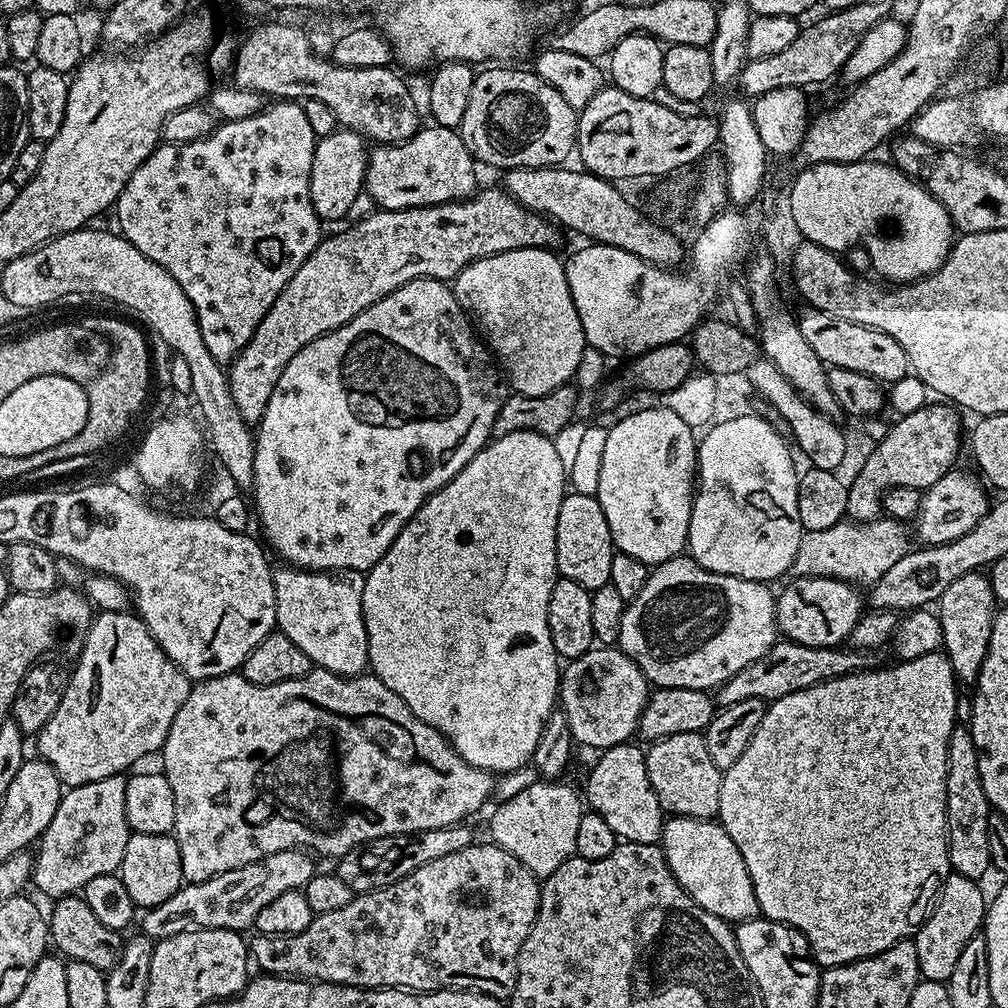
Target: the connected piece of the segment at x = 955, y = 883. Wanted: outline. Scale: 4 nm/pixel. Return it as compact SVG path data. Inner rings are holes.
M949 871L948 877L940 883L939 893L924 919L924 925L917 930L914 943L918 950L918 966L925 980L946 982L954 974L954 966L962 954L962 949L970 938L974 938L984 927L986 896L977 881L962 874Z

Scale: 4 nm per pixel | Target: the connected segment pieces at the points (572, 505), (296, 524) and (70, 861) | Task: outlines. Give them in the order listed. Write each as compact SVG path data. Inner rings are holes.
M569 491L558 509L556 531L556 571L563 579L578 582L578 586L595 590L608 583L614 545L606 514L595 496Z
M411 280L411 281L410 281L410 282L406 282L406 283L405 283L405 284L404 284L404 285L403 285L403 286L401 286L401 288L399 288L399 289L398 289L398 290L394 290L394 291L393 291L393 292L391 292L391 293L390 293L390 294L386 294L386 295L385 295L385 296L383 296L383 297L382 297L382 299L381 299L381 300L379 300L379 301L378 301L378 302L374 302L374 303L373 303L373 304L372 304L372 305L370 305L370 307L368 307L368 308L367 308L367 309L366 309L366 310L362 310L362 314L358 314L358 315L357 315L357 316L356 316L356 317L355 317L355 318L354 318L354 319L353 319L353 320L352 320L352 321L351 321L351 322L349 322L349 324L344 324L344 325L342 325L342 327L340 327L340 328L335 328L335 330L333 330L333 331L332 331L332 332L328 332L328 333L326 333L326 335L325 335L325 336L320 336L320 337L319 337L319 338L317 338L317 339L316 339L316 340L315 340L315 341L314 341L314 342L310 342L310 343L309 343L309 344L307 344L307 345L306 345L306 346L305 346L305 347L304 347L304 348L303 348L303 349L302 349L302 350L298 350L298 354L294 354L294 358L290 358L290 362L286 362L286 370L282 370L282 378L278 378L278 382L277 382L277 383L276 383L276 385L275 385L275 386L274 386L274 394L270 394L270 402L269 402L269 403L268 403L268 405L267 405L267 406L266 406L266 410L265 410L265 411L264 411L264 416L263 416L263 417L262 417L262 418L261 418L261 420L260 420L260 422L259 422L259 425L258 425L258 427L257 427L257 428L256 428L256 429L255 429L255 432L254 432L254 435L255 435L255 437L256 437L256 453L255 453L255 454L254 454L254 482L253 482L253 483L252 483L252 487L251 487L251 489L250 489L250 492L251 492L251 495L252 495L252 494L254 494L254 495L256 495L256 504L255 504L255 500L254 500L254 512L255 512L255 515L256 515L256 516L257 516L257 517L258 517L258 524L259 524L259 520L260 520L260 528L261 528L261 530L262 530L262 531L264 531L264 536L265 536L265 538L266 538L266 539L268 539L268 544L269 544L269 545L268 545L268 544L267 544L267 547L268 547L268 548L269 548L269 549L271 549L271 548L270 548L270 547L272 547L272 548L273 548L273 550L274 550L274 551L276 551L276 552L277 552L277 554L278 554L278 555L280 555L280 556L281 556L281 558L282 558L282 559L284 559L284 560L281 560L281 561L283 561L283 563L284 563L284 564L285 564L285 565L288 565L288 566L291 566L291 567L294 567L294 568L307 568L307 569L308 569L308 571L310 571L310 572L327 572L327 573L329 573L329 574L340 574L340 573L344 573L344 574L347 574L347 573L350 573L350 572L362 572L362 573L367 573L367 571L368 571L368 569L369 569L369 568L372 568L372 567L373 567L373 566L374 566L374 565L376 565L376 563L378 563L378 562L379 562L379 560L380 560L380 559L381 559L381 558L382 558L382 554L386 554L386 550L390 550L390 546L391 546L391 545L392 545L392 543L393 543L393 542L394 542L394 538L398 538L398 534L399 534L399 533L400 533L400 531L401 531L401 530L402 530L402 526L406 526L406 522L410 522L410 518L414 518L414 514L415 514L415 513L416 513L416 511L417 511L417 510L418 510L418 509L420 509L420 508L421 508L421 507L422 507L422 505L423 505L423 504L425 504L425 502L427 502L427 501L428 501L428 500L429 500L429 498L430 498L430 497L431 497L431 496L433 496L433 494L435 494L435 493L436 493L436 492L437 492L437 491L438 491L438 489L439 489L439 488L444 488L444 487L445 487L445 486L447 486L447 485L448 485L448 484L449 484L449 482L450 482L450 481L451 481L451 480L453 480L453 479L454 479L454 477L455 477L455 476L457 476L457 474L458 474L458 473L460 473L460 471L462 471L462 469L464 469L464 467L465 467L465 466L466 466L466 462L470 462L470 458L474 458L474 454L478 454L478 453L479 453L479 452L480 452L480 450L481 450L481 448L483 448L483 447L484 447L484 445L485 445L485 444L487 444L487 443L488 443L488 441L489 441L489 439L490 439L490 437L491 437L491 436L492 436L492 427L493 427L493 426L494 426L494 422L495 422L495 421L496 421L496 419L497 419L497 418L498 418L498 410L502 410L502 406L503 406L503 405L504 405L504 401L505 401L505 399L506 399L506 391L505 391L505 392L504 392L504 388L505 388L505 389L506 389L506 384L505 384L505 381L504 381L504 380L503 380L503 379L502 379L502 372L501 372L501 369L500 369L500 368L499 368L499 367L497 367L497 365L496 365L496 364L495 364L495 363L494 363L494 357L493 357L493 355L492 355L492 353L491 353L491 351L489 351L489 349L488 349L488 348L487 348L487 347L486 347L486 345L485 345L485 343L484 343L484 341L483 341L483 339L481 339L481 337L480 337L480 336L479 336L479 335L478 335L478 332L477 332L477 329L476 329L476 328L475 328L475 327L474 327L474 325L473 325L473 323L472 323L472 321L471 321L471 319L470 319L470 317L469 317L469 315L468 315L468 313L466 313L466 312L464 312L464 311L463 311L463 310L462 310L462 306L461 306L461 305L460 305L460 303L459 303L459 302L458 302L458 298L457 298L457 297L456 297L456 294L455 294L455 291L453 291L453 289L452 289L452 288L451 288L451 287L449 287L449 285L448 285L448 284L447 284L447 283L445 283L445 281L442 281L442 280Z
M123 775L102 778L98 782L90 782L77 788L68 788L61 795L60 801L58 802L58 810L54 810L54 818L50 818L50 826L46 826L46 830L40 835L38 847L35 849L34 859L32 861L32 884L34 888L37 888L44 896L52 896L51 898L70 896L83 890L86 882L91 882L93 878L98 878L102 874L115 873L122 862L122 854L126 854L126 842L128 841L129 835L130 829L126 822L126 779Z

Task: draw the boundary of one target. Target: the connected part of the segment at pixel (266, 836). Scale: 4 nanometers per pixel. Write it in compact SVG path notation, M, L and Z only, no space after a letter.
M313 667L312 671L302 678L278 682L274 686L254 686L254 682L246 682L246 678L240 675L239 671L193 683L186 702L182 702L178 714L174 714L174 722L170 722L170 734L166 734L163 756L162 771L170 782L170 790L174 790L174 835L178 850L182 854L182 874L189 884L206 882L218 874L226 874L226 870L250 866L250 862L258 862L270 854L278 854L291 848L311 850L317 857L339 858L357 848L359 844L365 844L374 838L406 836L414 832L459 824L467 821L467 816L474 815L487 802L494 780L493 773L483 772L482 769L467 764L452 749L450 742L441 732L422 722L422 718L418 718L414 710L410 710L410 706L406 706L406 702L402 702L402 698L398 698L398 694L394 694L394 690L390 690L390 686L386 686L376 676L339 676L330 670L317 667Z

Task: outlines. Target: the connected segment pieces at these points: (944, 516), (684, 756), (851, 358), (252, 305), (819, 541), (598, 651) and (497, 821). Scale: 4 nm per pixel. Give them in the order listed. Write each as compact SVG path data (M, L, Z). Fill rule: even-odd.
M953 470L938 478L934 486L923 489L920 510L914 517L916 532L920 535L919 543L931 546L954 542L954 538L962 538L962 534L974 530L974 526L978 526L978 522L988 513L990 507L990 499L988 500L983 487L985 485L979 475L971 476L968 472Z
M701 733L674 734L649 743L646 748L646 774L650 774L650 786L654 786L654 794L658 794L658 802L665 813L699 820L719 817L722 770L714 766L714 758L710 758L710 750L706 750Z
M804 306L801 309L801 312L798 312L798 319L802 338L806 338L806 342L810 342L814 354L818 354L818 358L828 368L858 370L858 374L866 374L888 386L897 384L902 378L910 375L906 350L902 350L902 346L898 342L894 342L894 338L890 338L890 334L882 334L882 330L870 330L870 326L858 326L854 322L842 322L842 318L834 318L817 308Z
M272 102L250 118L217 123L216 129L206 138L198 138L194 142L185 144L161 143L150 154L150 158L146 158L146 162L142 162L142 166L134 170L122 194L116 199L114 213L116 212L116 220L120 223L119 235L125 236L135 248L142 250L146 258L158 262L158 266L165 268L174 278L174 282L182 286L182 290L186 292L186 298L190 300L196 311L198 330L202 330L202 342L206 342L206 350L210 350L210 354L214 354L216 360L231 362L236 359L246 346L246 342L250 342L266 310L274 306L274 298L282 294L286 282L290 282L290 278L298 274L298 266L302 266L302 262L306 262L306 258L310 258L310 254L320 245L322 221L310 202L310 170L314 162L317 139L299 103Z
M891 518L867 520L861 524L841 522L830 526L830 530L805 532L802 542L798 542L798 554L794 554L790 572L793 577L817 576L845 580L847 584L871 586L898 558L910 550L905 525Z
M593 646L586 654L567 661L560 673L559 711L568 723L568 735L577 745L603 750L627 744L637 735L644 707L648 704L650 685L638 666L618 646Z
M561 781L538 782L524 787L498 805L490 818L491 841L512 854L537 879L543 880L575 855L578 825L584 813L580 797Z

